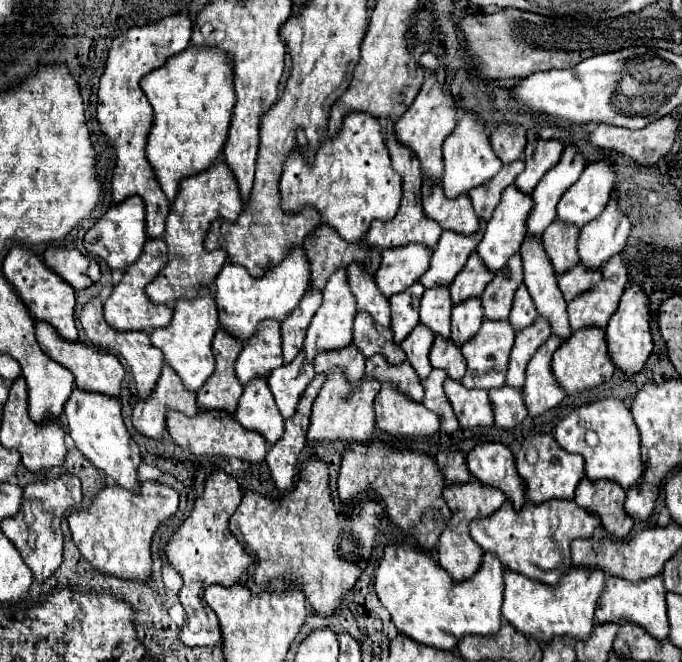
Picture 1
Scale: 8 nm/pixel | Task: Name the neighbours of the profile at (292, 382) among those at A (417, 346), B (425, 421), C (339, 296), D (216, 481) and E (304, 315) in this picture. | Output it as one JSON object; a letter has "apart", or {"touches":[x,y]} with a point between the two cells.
{"A":"apart","B":"apart","C":{"touches":[305,359]},"D":"apart","E":{"touches":[293,357]}}

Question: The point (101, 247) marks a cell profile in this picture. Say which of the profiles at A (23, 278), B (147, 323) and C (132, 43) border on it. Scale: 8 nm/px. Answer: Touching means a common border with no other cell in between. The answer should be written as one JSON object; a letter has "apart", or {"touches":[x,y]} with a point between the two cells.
{"A":"apart","B":{"touches":[138,256]},"C":{"touches":[144,209]}}

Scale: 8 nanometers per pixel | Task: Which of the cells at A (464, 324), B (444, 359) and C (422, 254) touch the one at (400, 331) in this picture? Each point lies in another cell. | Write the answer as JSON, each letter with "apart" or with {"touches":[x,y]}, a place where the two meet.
{"A":"apart","B":"apart","C":{"touches":[405,289]}}

